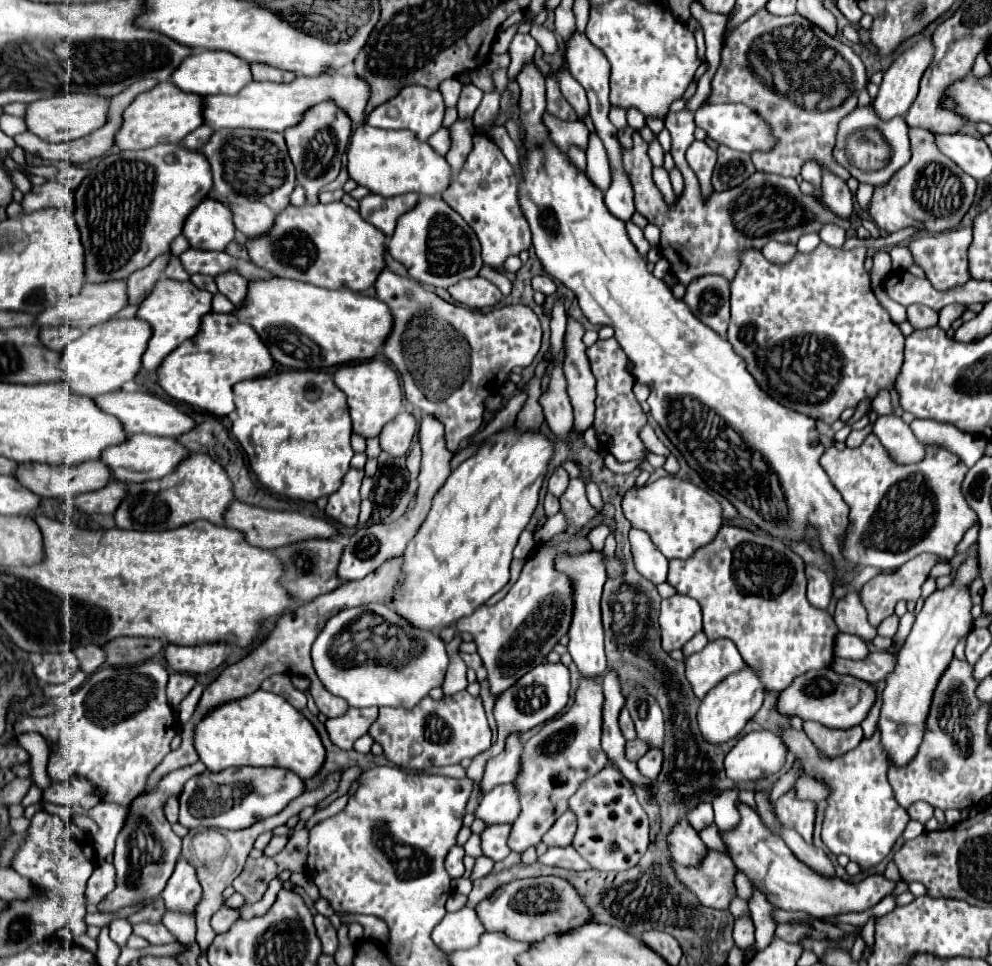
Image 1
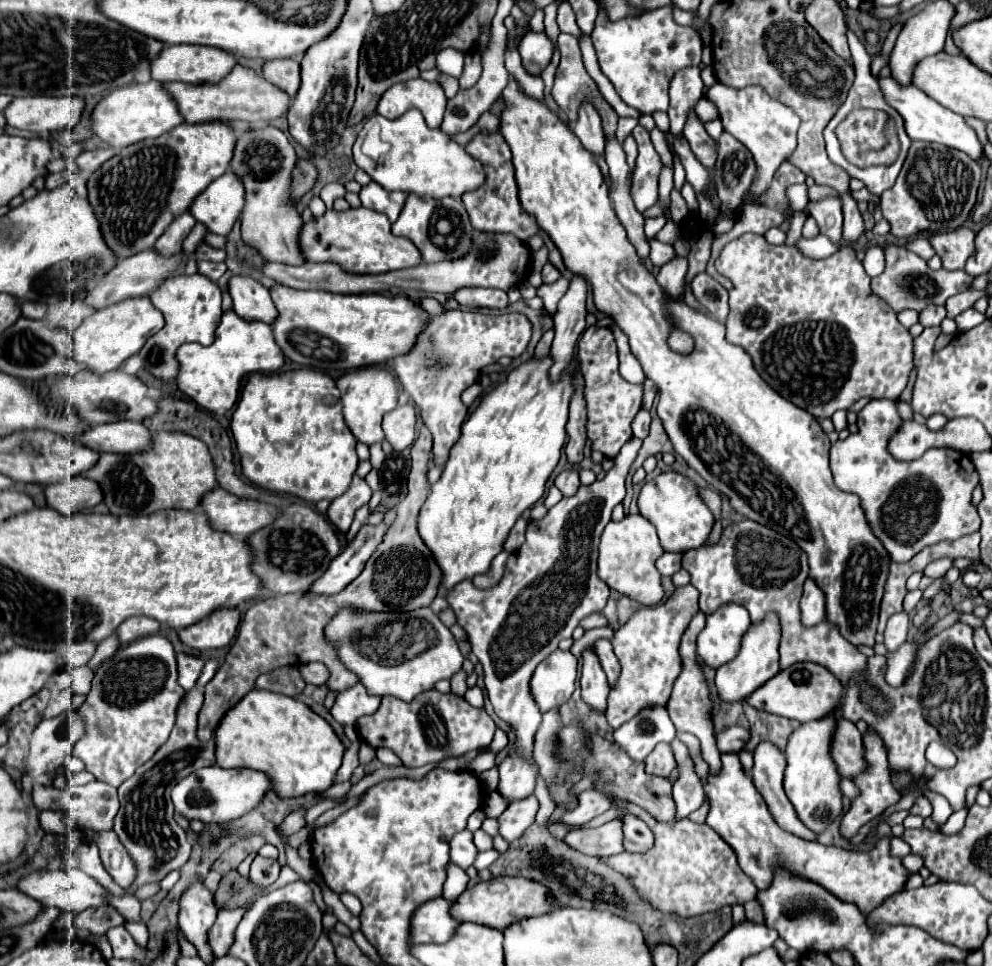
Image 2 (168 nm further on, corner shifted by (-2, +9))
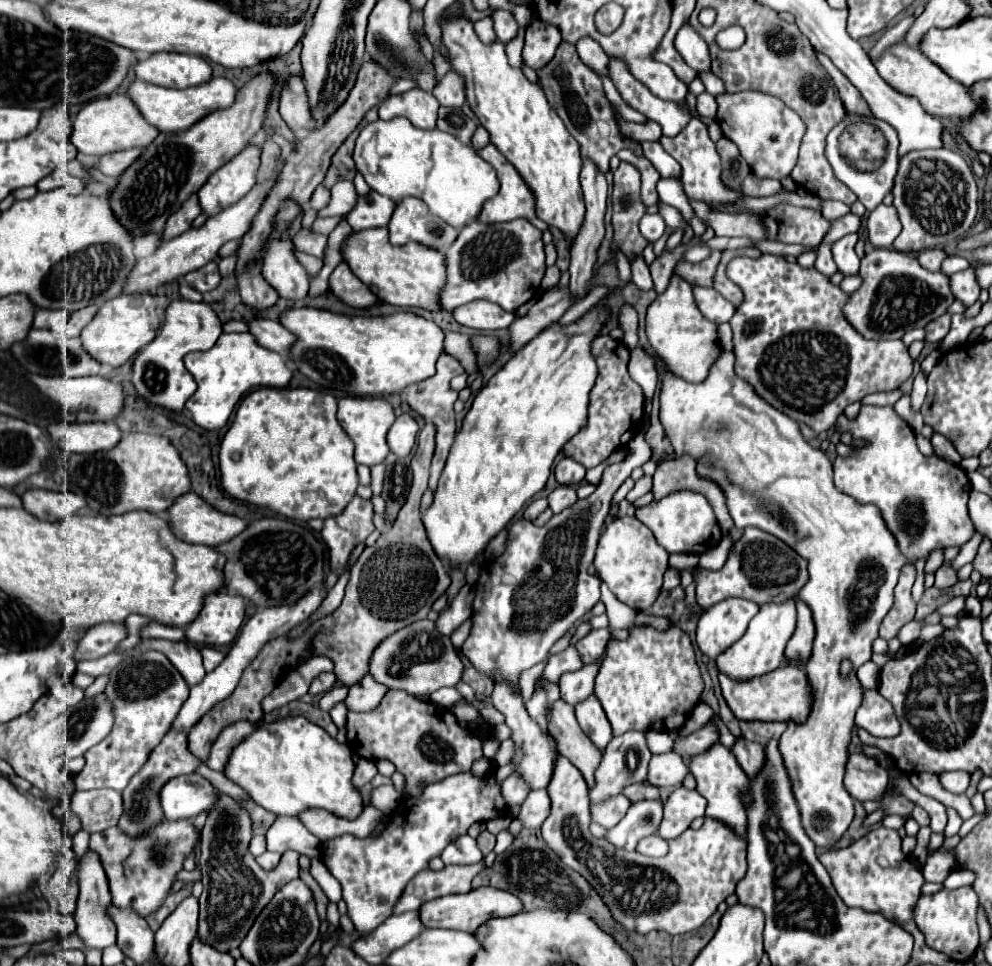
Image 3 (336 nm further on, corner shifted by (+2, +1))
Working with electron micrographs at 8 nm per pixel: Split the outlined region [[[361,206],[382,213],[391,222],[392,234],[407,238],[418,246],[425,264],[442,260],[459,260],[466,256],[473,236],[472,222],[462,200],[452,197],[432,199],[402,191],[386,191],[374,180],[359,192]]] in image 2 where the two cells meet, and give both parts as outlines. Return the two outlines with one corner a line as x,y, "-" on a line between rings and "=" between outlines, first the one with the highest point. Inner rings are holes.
374,180
362,186
359,192
361,206
382,213
391,223
395,223
402,212
408,193
402,191
386,191
=
408,194
398,220
391,223
391,230
392,234
407,238
418,246
425,264
459,260
459,257
466,256
475,231
462,200
452,197
432,199
414,194

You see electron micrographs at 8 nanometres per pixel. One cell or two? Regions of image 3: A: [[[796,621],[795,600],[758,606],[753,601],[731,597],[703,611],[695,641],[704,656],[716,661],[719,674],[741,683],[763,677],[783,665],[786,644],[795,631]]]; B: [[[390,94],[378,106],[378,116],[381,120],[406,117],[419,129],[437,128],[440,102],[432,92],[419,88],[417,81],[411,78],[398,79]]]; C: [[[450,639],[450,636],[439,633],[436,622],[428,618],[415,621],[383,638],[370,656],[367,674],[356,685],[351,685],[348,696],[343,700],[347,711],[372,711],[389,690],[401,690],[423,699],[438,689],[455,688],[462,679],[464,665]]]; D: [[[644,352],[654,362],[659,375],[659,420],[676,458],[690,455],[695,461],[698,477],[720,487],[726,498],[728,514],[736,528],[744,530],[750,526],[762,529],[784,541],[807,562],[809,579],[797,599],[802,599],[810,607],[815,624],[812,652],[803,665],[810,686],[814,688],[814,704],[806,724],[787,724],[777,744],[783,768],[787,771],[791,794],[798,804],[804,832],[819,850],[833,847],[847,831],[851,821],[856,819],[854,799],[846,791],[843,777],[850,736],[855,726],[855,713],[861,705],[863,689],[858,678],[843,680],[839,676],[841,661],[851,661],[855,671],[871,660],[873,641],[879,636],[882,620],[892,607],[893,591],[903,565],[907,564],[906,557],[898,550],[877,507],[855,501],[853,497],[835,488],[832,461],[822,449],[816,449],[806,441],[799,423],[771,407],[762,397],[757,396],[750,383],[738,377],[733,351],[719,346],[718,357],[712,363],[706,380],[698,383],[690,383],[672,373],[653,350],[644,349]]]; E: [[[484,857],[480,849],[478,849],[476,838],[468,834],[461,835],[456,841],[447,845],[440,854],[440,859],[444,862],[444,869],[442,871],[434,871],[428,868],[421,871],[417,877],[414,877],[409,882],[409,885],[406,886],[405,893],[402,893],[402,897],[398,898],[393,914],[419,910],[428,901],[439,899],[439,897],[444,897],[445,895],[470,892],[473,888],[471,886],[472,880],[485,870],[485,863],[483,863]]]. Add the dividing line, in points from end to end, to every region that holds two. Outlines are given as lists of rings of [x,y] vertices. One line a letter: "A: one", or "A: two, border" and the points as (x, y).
A: two, border (759, 606), (741, 635), (715, 660)
B: two, border (418, 87), (404, 92), (391, 95)
C: two, border (367, 674), (378, 683), (389, 689)
D: one
E: two, border (482, 862), (462, 865), (447, 864), (445, 866)

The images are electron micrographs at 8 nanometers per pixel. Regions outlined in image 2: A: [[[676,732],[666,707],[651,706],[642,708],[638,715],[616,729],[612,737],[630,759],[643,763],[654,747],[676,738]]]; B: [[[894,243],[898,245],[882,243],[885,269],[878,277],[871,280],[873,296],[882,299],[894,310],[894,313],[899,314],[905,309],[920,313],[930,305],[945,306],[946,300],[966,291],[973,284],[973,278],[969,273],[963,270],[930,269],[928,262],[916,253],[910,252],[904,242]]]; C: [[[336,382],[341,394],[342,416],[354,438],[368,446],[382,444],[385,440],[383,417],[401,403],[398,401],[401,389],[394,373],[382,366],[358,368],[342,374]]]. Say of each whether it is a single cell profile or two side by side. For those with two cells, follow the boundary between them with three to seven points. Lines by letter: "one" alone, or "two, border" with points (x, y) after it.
A: one
B: one
C: one

